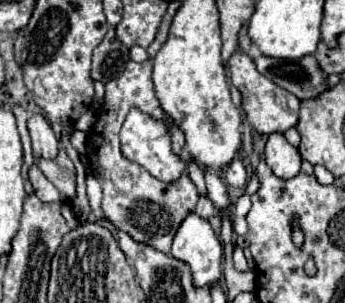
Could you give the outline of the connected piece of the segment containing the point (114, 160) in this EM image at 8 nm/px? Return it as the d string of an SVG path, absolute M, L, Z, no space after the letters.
M130 61L126 65L126 71L118 79L114 79L106 85L106 97L104 97L102 111L100 111L94 127L88 133L90 167L92 167L94 177L102 185L102 191L104 191L102 209L104 209L104 215L108 217L108 221L116 229L128 233L136 243L146 243L146 245L154 247L156 251L170 253L172 239L174 239L178 227L182 225L182 219L186 219L186 215L194 213L194 207L198 201L198 191L188 175L182 175L180 181L176 181L176 183L164 183L164 181L152 177L146 169L136 167L136 163L122 157L118 131L132 107L138 107L144 113L150 113L156 119L162 119L170 127L174 151L178 153L182 149L182 145L184 145L182 131L178 131L178 127L174 127L172 121L162 113L158 99L154 95L152 61L144 61L144 63Z

